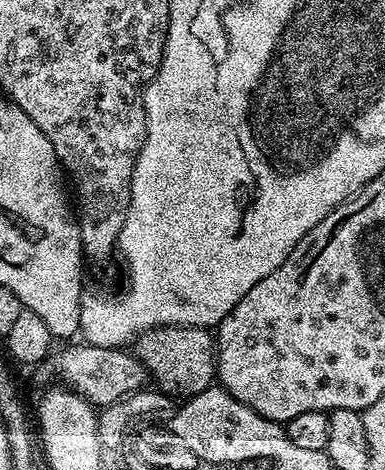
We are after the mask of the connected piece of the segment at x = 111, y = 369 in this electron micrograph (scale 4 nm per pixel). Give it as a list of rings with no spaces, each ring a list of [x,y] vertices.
[[[76,343],[65,344],[68,345],[65,349],[57,348],[40,362],[38,372],[42,380],[52,381],[57,377],[61,386],[86,398],[94,407],[108,406],[145,386],[144,381],[148,379],[145,367],[129,350],[87,343],[72,344]]]

